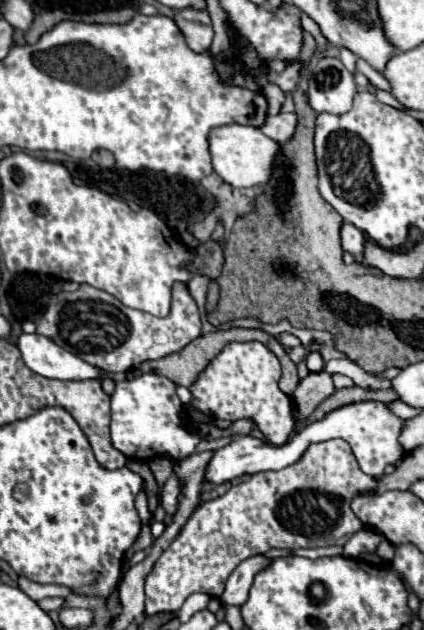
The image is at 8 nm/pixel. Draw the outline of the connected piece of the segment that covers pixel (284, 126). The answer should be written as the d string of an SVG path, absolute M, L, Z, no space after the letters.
M278 113L278 115L268 115L264 125L260 127L264 135L274 139L276 143L286 143L296 129L296 115L294 113Z

